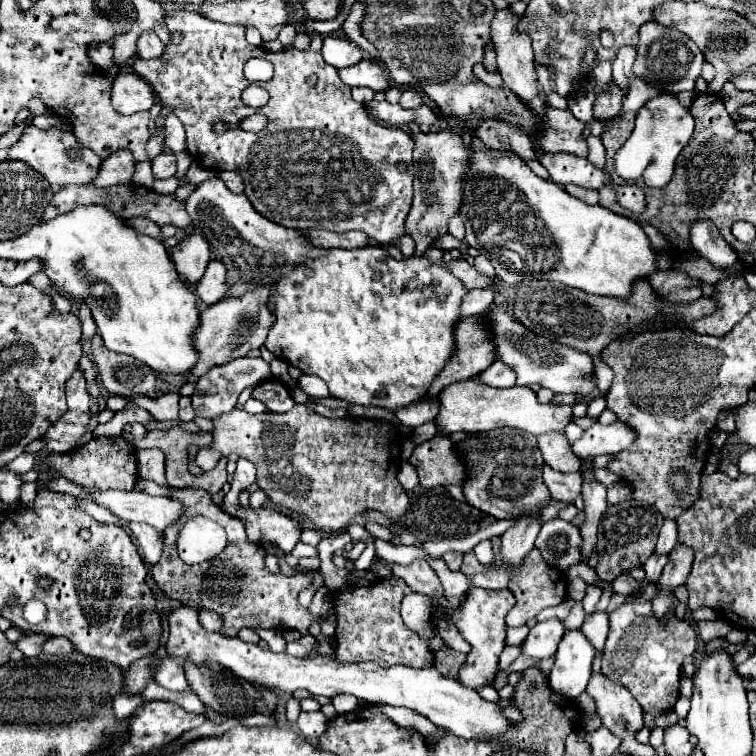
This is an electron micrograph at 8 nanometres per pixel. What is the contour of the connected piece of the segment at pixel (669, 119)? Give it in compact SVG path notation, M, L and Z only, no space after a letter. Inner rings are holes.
M660 93L636 113L636 127L624 147L616 153L614 165L624 181L638 181L646 187L664 187L674 175L674 163L694 131L694 117L680 105L676 95Z

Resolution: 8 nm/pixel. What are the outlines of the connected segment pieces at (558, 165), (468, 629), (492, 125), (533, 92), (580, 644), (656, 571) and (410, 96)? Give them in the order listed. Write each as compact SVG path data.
M542 153L540 163L546 167L546 171L550 173L550 179L558 185L578 185L584 189L594 189L600 191L604 185L610 185L612 179L604 169L596 169L588 159L576 157L576 155L568 155L568 153Z
M470 589L466 593L466 599L460 607L460 611L454 611L452 623L458 627L462 637L472 645L472 651L468 653L466 663L458 671L458 681L464 687L478 689L484 685L490 685L494 675L498 673L498 657L504 649L504 637L506 637L506 613L514 607L514 595L508 589Z
M484 119L476 125L474 133L490 149L512 151L522 159L534 157L534 147L522 127L514 127L512 123L502 123L498 119Z
M510 9L496 11L492 19L492 43L496 47L500 77L504 85L510 91L514 91L518 99L522 99L522 103L526 103L528 107L534 107L536 115L546 115L546 103L544 99L540 99L536 89L538 81L536 81L536 65L534 65L534 51L530 45L530 37L522 29L518 29L518 21L520 21L520 15L514 15Z
M566 631L554 657L550 687L568 699L576 699L588 685L592 675L592 659L594 647L582 631Z
M652 555L652 557L648 559L648 563L644 565L646 577L648 577L652 583L656 583L656 581L658 581L658 577L660 577L662 567L664 567L666 563L668 563L668 555Z
M404 89L402 99L400 99L400 105L404 109L414 109L414 107L422 105L422 93L416 91L416 89Z

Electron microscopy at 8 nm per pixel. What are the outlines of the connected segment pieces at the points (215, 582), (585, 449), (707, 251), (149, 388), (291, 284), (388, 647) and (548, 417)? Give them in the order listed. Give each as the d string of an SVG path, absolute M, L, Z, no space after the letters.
M174 489L170 499L176 499L182 503L182 519L190 519L194 515L204 515L208 519L214 519L220 523L228 533L228 543L220 555L214 559L200 563L200 565L186 565L176 553L176 527L168 527L164 533L164 551L162 559L152 567L152 575L156 585L170 597L180 603L188 603L194 609L202 611L216 611L224 617L224 635L236 637L240 627L264 627L264 629L276 629L276 631L288 631L294 629L300 635L310 633L312 623L322 623L322 617L312 615L308 609L304 609L298 603L298 593L310 585L310 577L300 575L274 575L266 569L264 547L258 547L258 543L250 543L246 539L246 529L242 527L242 521L238 517L232 517L224 513L218 505L212 503L210 493L202 489Z
M614 421L610 425L594 423L584 435L572 445L572 451L578 457L596 457L596 455L616 455L626 449L636 439L632 427L626 427L622 421Z
M698 219L698 223L690 225L690 243L700 257L706 257L712 265L720 269L730 269L738 261L734 249L728 247L720 231L710 221Z
M98 335L92 339L92 355L100 381L108 393L122 397L154 395L156 375L150 367L146 367L146 363L134 359L132 355L108 351Z
M366 245L360 249L328 249L320 259L310 259L308 263L296 267L290 275L284 275L278 285L276 291L270 299L270 311L274 311L276 321L270 327L268 339L264 343L264 347L280 361L286 361L294 367L298 367L302 373L308 375L316 375L320 379L326 381L328 391L332 397L348 401L352 405L362 405L362 407L384 407L388 411L396 411L400 407L408 407L410 403L418 403L426 397L434 377L450 363L450 357L456 351L456 339L454 339L454 329L460 321L460 303L462 297L468 293L468 289L464 287L464 283L454 277L444 265L436 265L430 263L426 259L426 255L412 255L410 259L394 259L386 247L382 245Z
M382 579L368 587L346 587L334 595L333 607L336 611L336 651L334 657L342 663L374 661L380 667L406 665L406 667L432 667L434 653L428 645L412 631L406 629L400 617L400 601L410 593L410 587L398 579Z
M458 381L442 389L440 393L440 413L436 417L436 425L446 431L492 431L500 427L528 431L532 435L544 435L550 431L564 433L564 427L572 419L572 407L568 405L554 405L554 403L540 403L536 393L530 387L510 387L510 389L494 389L478 381Z

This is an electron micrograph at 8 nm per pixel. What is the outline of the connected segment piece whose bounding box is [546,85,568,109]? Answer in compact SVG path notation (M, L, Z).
M550 85L546 87L546 95L548 95L548 105L550 107L554 107L554 109L568 109L568 101L564 97L558 97Z

